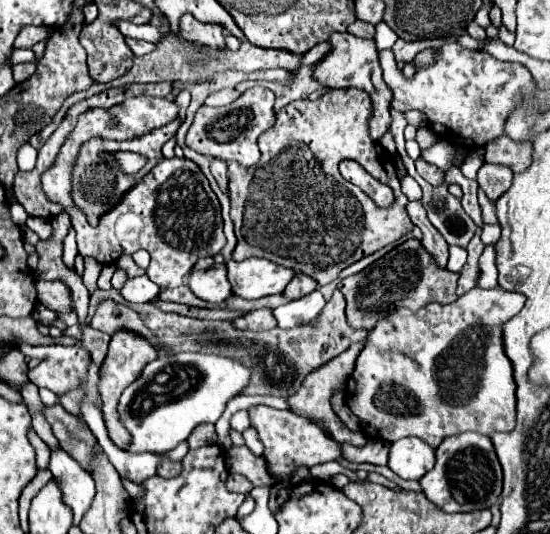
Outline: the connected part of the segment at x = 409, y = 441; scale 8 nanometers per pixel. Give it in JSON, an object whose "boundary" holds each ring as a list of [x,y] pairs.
{"boundary":[[[401,438],[391,444],[389,468],[405,480],[419,480],[433,464],[435,450],[419,438]]]}

